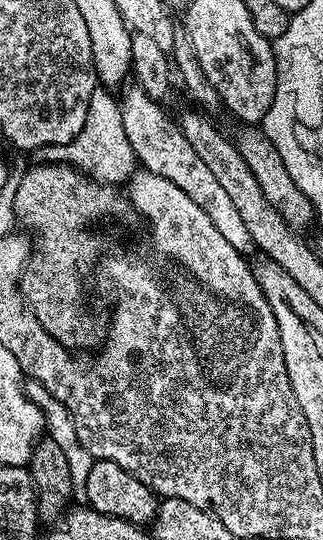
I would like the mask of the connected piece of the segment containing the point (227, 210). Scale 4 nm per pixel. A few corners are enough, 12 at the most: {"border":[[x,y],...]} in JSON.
{"border":[[137,83],[124,133],[145,170],[180,187],[238,253],[254,247],[231,195]]}

